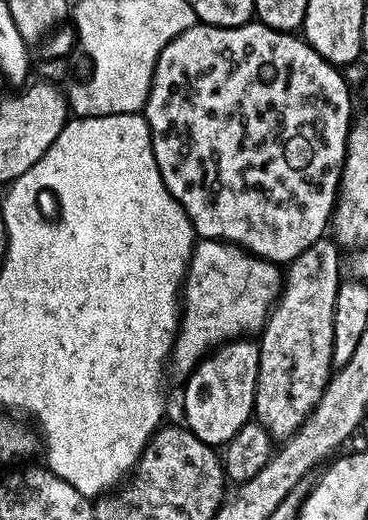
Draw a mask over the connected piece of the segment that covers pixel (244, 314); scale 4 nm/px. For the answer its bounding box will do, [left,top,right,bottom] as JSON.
[171,239,282,374]

